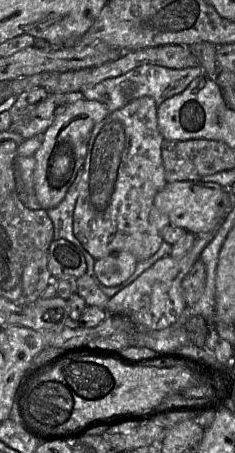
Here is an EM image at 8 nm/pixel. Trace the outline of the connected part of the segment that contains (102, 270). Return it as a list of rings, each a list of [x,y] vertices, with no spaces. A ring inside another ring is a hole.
[[[127,251],[113,252],[95,261],[94,272],[106,287],[118,286],[134,272],[139,262]]]

